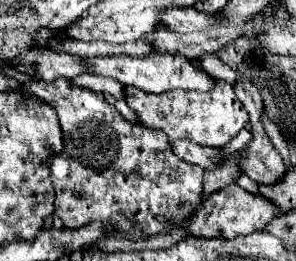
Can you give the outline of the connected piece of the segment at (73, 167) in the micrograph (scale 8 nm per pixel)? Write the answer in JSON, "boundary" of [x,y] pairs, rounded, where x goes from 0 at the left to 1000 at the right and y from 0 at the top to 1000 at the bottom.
{"boundary":[[[196,295],[182,310],[108,303],[88,333],[95,356],[135,372],[142,387],[189,410],[209,510],[216,510],[216,579],[169,609],[169,686],[189,732],[189,824],[209,839],[223,877],[284,870],[297,854],[378,854],[378,870],[405,870],[405,885],[378,885],[378,908],[480,923],[541,893],[568,893],[588,862],[622,854],[635,824],[662,816],[662,793],[682,778],[682,670],[689,648],[608,617],[608,602],[581,594],[574,540],[554,502],[507,494],[466,471],[419,456],[385,402],[365,402],[345,356],[304,349],[291,333],[257,333],[236,303]]]}

